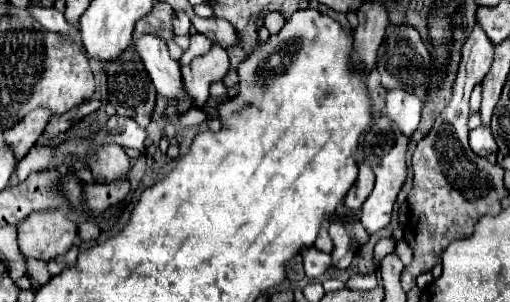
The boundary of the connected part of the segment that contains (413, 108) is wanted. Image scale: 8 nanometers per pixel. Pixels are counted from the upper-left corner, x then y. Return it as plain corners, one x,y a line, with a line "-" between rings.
401,90
387,92
385,100
387,100
387,116
389,116
389,120
399,126
403,136
411,136
419,126
423,102
417,96
401,92

